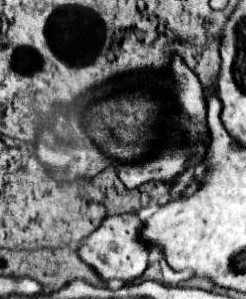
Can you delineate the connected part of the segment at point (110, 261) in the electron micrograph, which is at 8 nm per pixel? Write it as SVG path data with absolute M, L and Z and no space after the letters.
M124 213L124 215L114 215L114 217L106 217L104 223L90 233L86 239L82 239L76 247L76 253L80 259L84 259L84 263L88 263L102 281L124 281L124 283L132 283L136 281L148 263L148 253L150 249L144 247L144 243L140 241L140 231L142 221L138 221L138 217L134 213Z

